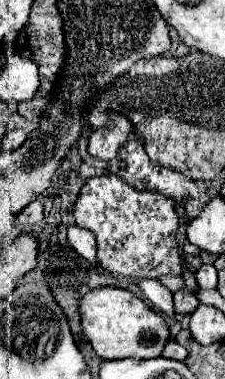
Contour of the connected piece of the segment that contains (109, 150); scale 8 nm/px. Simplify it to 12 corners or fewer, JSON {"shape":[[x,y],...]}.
{"shape":[[112,117],[108,129],[92,131],[88,153],[100,161],[116,159],[132,125]]}

